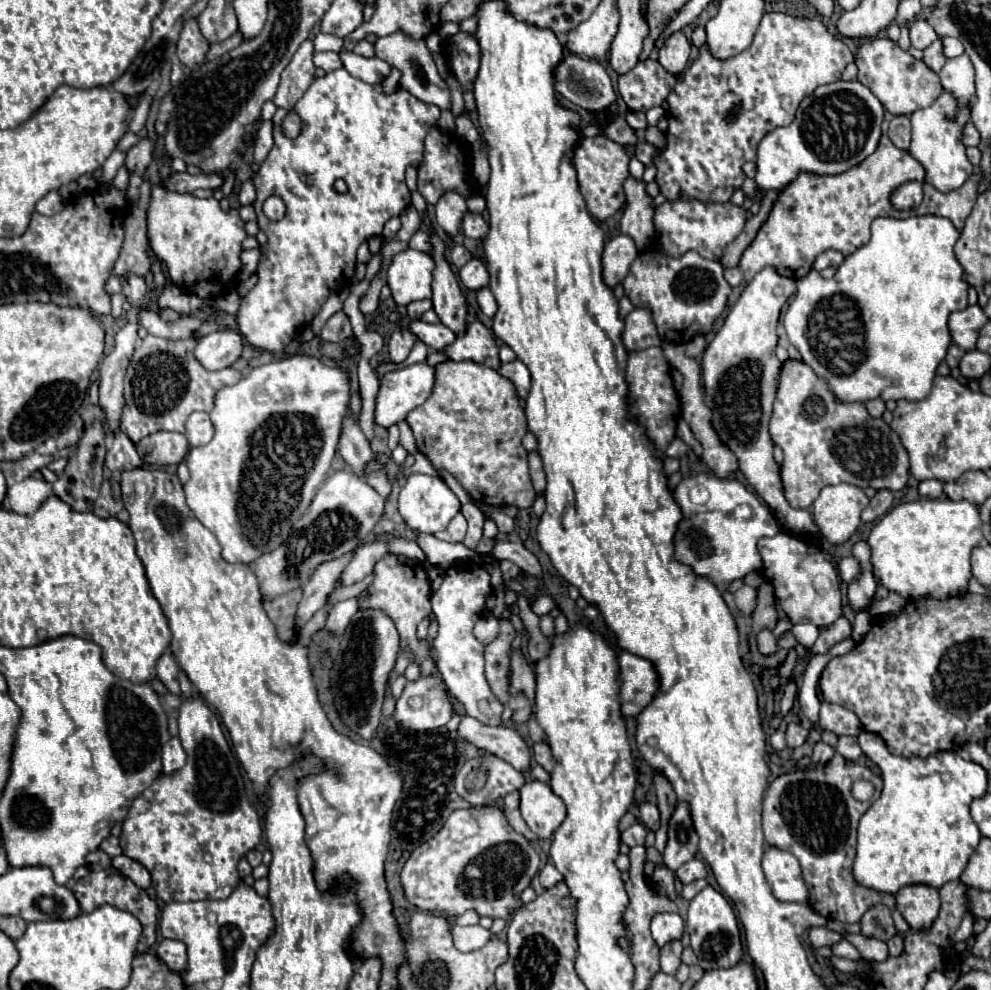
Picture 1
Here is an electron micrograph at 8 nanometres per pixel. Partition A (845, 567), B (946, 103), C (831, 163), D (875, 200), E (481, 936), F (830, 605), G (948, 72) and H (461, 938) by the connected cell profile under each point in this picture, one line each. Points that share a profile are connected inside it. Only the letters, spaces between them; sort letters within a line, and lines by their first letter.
A
B
C
D
E H
F
G

